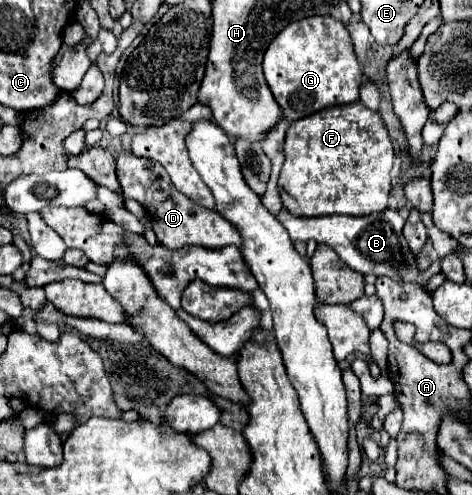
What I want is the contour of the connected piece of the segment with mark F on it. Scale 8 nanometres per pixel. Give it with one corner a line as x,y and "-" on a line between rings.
361,102
331,106
289,124
285,164
279,176
283,206
295,216
383,212
391,192
395,150
381,116

